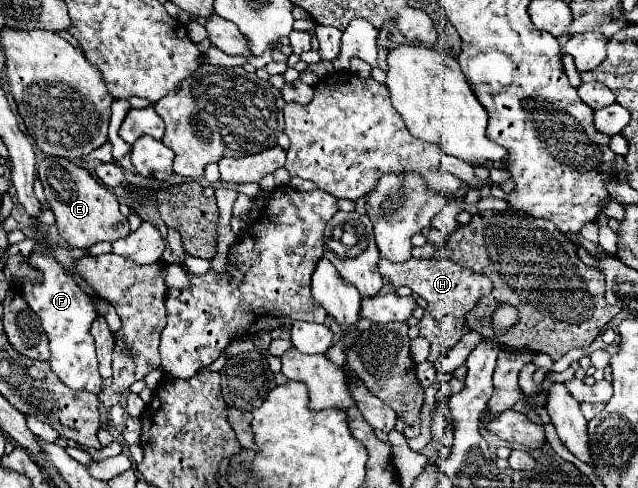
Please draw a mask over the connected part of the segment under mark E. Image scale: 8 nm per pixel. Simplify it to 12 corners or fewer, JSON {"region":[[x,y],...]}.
{"region":[[63,157],[37,167],[77,249],[129,235],[117,195]]}

